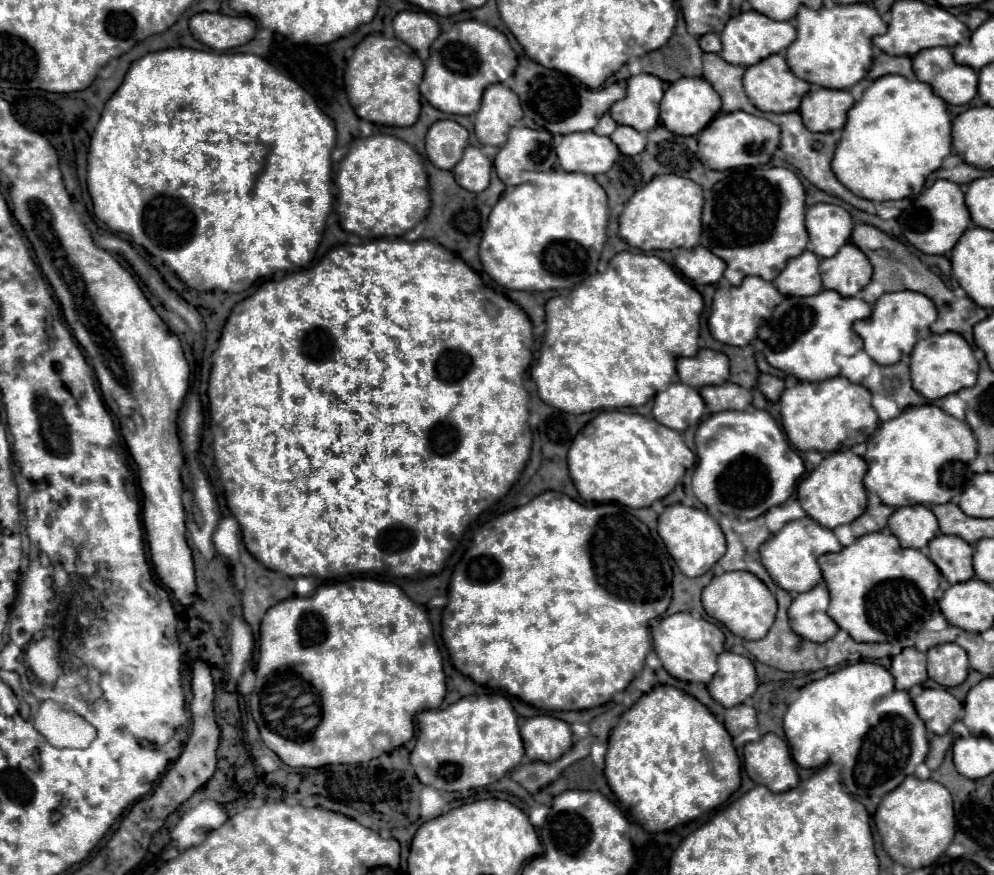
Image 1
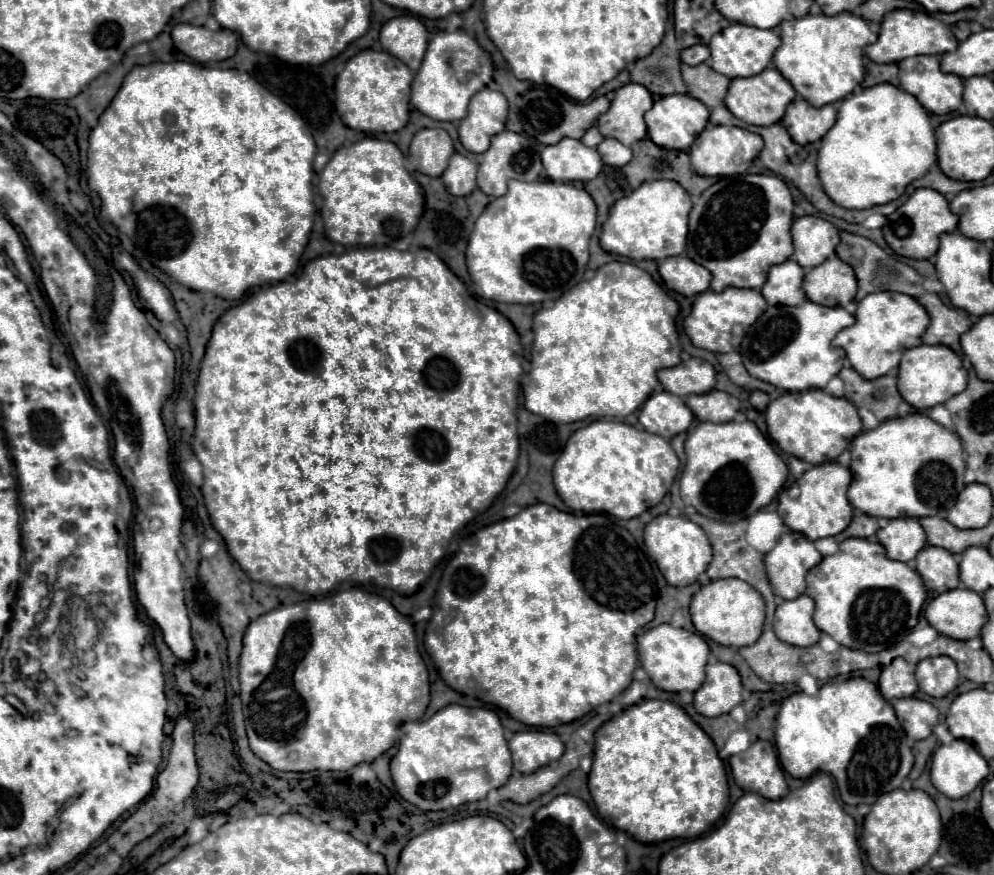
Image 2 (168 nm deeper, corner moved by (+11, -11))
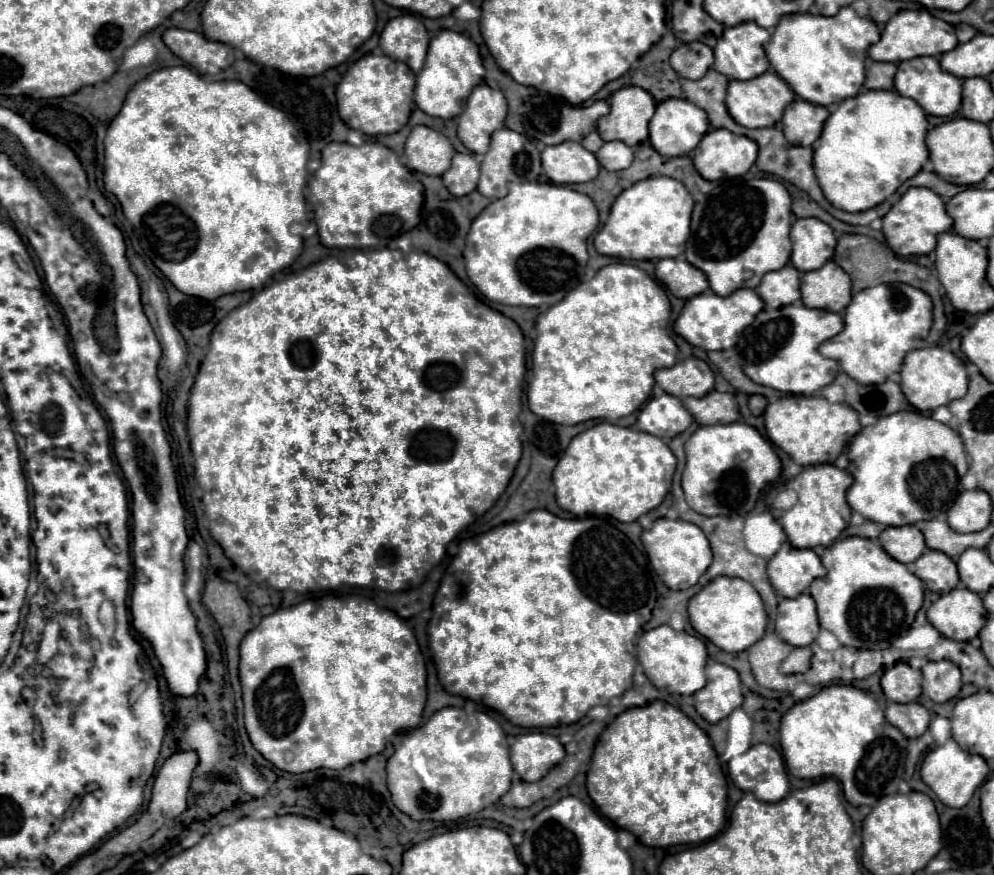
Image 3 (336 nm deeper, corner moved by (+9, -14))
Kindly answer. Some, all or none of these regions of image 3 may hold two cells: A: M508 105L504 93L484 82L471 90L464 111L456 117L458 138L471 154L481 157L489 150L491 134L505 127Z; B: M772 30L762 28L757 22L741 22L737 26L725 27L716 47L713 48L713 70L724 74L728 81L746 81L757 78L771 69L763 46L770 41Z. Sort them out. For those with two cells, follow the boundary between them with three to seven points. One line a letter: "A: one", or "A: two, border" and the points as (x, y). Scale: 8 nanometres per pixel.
A: one
B: one

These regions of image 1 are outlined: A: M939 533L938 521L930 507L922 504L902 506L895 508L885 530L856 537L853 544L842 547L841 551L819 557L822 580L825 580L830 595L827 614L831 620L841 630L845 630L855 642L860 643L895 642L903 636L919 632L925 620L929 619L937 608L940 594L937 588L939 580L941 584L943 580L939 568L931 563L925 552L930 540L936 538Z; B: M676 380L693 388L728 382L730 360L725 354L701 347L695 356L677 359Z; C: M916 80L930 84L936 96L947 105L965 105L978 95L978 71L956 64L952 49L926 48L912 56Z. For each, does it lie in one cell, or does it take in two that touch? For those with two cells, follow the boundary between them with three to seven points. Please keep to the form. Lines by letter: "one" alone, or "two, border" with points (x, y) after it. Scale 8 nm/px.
A: two, border (888, 527), (902, 547), (911, 547), (924, 551)
B: one
C: one

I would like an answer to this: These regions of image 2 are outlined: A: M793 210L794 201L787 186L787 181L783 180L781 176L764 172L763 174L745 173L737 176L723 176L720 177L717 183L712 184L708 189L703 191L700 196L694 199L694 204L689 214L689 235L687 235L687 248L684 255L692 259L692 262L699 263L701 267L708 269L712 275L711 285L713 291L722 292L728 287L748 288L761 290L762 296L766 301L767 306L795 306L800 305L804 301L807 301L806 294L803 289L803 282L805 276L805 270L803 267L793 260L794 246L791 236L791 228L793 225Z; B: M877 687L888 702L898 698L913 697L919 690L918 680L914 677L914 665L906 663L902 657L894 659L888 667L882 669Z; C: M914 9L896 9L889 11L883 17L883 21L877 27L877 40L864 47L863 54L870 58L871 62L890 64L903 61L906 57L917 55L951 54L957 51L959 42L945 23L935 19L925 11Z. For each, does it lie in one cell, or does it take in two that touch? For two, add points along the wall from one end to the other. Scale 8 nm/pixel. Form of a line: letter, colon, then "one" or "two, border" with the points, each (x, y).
A: two, border (792, 258), (775, 264), (767, 272), (765, 283), (761, 289)
B: one
C: one

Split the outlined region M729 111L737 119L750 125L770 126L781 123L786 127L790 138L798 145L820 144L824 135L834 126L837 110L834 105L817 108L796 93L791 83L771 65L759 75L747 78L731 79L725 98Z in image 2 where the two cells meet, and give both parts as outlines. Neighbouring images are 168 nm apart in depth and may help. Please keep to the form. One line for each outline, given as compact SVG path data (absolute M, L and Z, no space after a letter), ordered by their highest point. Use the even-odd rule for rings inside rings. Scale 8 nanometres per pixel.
M771 65L761 71L759 75L747 78L731 79L727 92L727 103L729 111L737 119L750 125L770 126L775 123L781 123L790 102L798 94L791 83Z
M799 95L789 103L781 124L798 145L820 144L824 135L834 126L837 110L834 105L817 108Z

